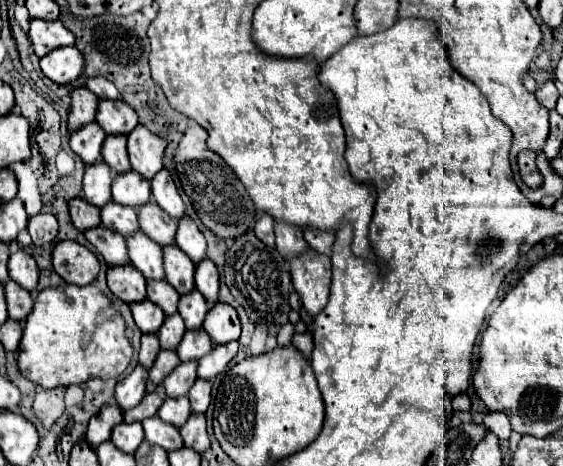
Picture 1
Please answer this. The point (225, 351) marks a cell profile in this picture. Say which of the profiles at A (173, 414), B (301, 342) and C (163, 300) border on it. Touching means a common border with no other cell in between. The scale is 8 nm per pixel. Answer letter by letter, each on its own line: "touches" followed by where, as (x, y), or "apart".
A: apart
B: apart
C: apart

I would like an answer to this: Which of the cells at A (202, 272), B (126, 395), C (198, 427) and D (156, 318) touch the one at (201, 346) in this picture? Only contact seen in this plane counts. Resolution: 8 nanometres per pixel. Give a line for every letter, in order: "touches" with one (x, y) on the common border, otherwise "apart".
A: apart
B: apart
C: apart
D: apart

